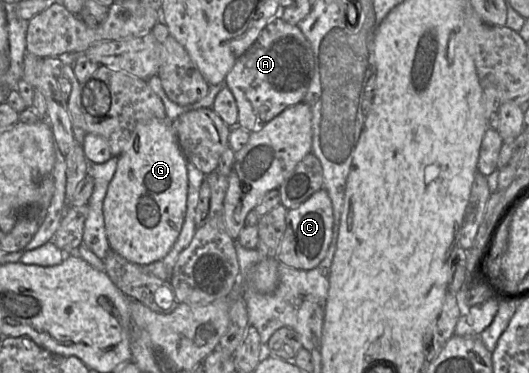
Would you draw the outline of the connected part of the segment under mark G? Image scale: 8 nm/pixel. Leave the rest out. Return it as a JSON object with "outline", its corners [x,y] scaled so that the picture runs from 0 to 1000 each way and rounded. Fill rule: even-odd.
{"outline":[[[284,319],[257,338],[238,399],[223,421],[217,466],[195,539],[198,619],[210,670],[263,710],[306,697],[319,678],[340,627],[352,574],[353,434],[319,322]]]}

